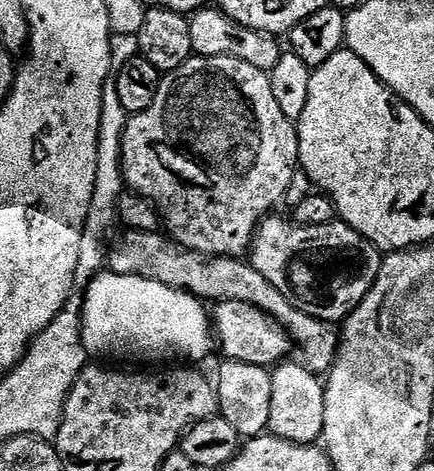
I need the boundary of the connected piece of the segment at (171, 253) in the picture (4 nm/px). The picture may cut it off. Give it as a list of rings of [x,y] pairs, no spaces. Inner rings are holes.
[[[126,230],[126,238],[118,238],[109,243],[108,266],[115,274],[128,276],[144,276],[144,280],[156,280],[160,284],[168,284],[168,288],[186,290],[197,298],[210,304],[226,300],[240,300],[252,304],[268,312],[276,319],[287,334],[290,335],[296,350],[302,353],[300,362],[313,374],[325,375],[334,365],[334,357],[338,355],[340,334],[329,322],[308,316],[300,312],[280,292],[276,292],[273,284],[268,284],[260,272],[242,258],[215,258],[208,254],[186,250],[171,240],[165,233],[140,232]]]

